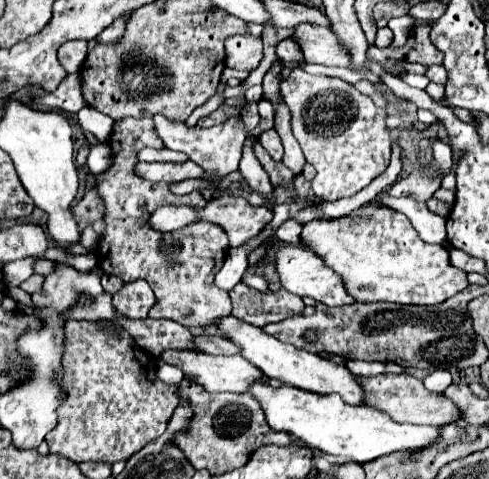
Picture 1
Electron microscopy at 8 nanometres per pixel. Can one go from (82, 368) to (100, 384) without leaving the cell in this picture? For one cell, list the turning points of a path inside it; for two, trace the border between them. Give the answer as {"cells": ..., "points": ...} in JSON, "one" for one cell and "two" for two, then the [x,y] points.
{"cells":"one","points":[[95,387]]}

